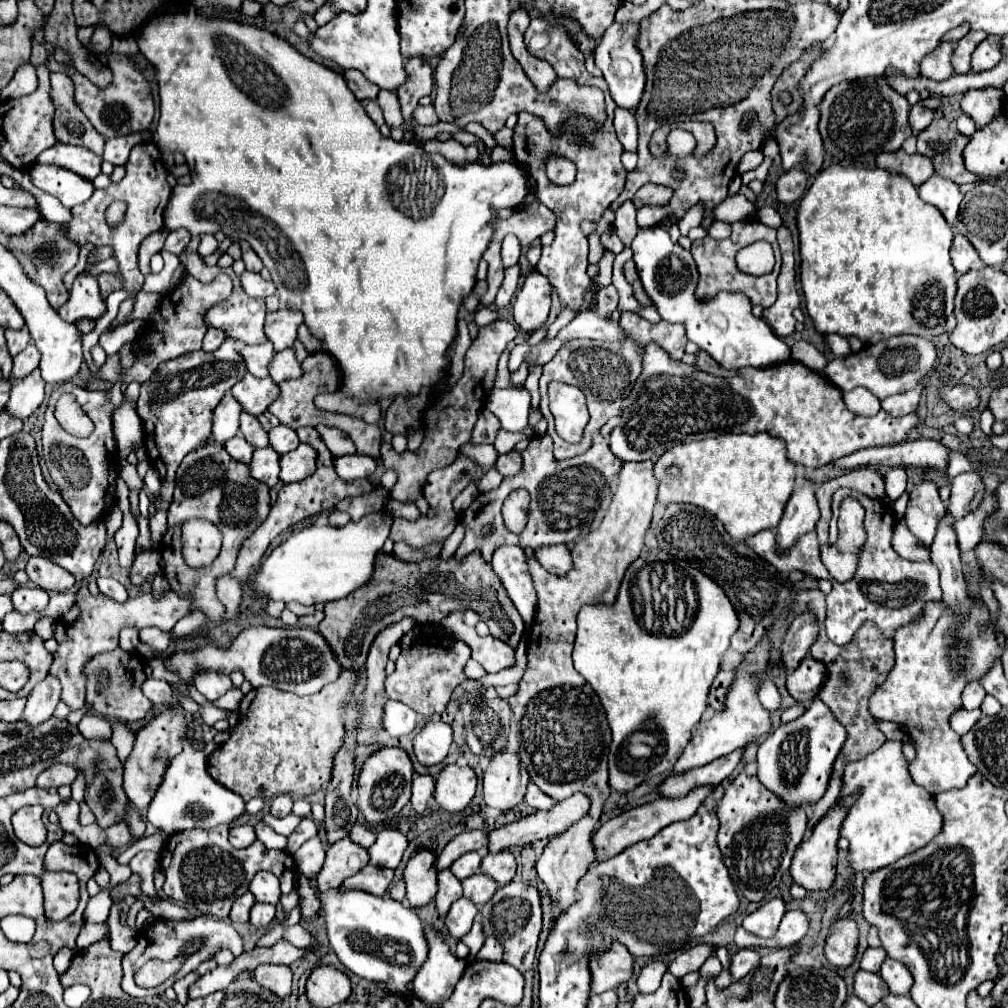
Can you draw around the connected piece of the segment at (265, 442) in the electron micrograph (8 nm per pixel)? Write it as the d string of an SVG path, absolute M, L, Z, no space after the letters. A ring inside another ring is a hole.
M247 412L241 414L241 434L247 438L249 444L253 444L255 448L265 448L269 446L269 436L263 430L263 426L259 424L259 420Z

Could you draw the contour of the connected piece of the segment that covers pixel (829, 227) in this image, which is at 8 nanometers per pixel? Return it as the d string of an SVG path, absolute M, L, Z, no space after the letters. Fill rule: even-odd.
M831 164L823 168L807 194L801 198L797 206L797 230L799 230L799 250L801 250L801 286L807 300L807 312L815 322L817 332L821 334L841 334L841 336L857 336L863 340L863 344L875 344L879 340L885 340L889 336L897 334L917 334L925 338L933 338L939 334L949 334L955 330L955 314L953 314L953 300L955 300L955 286L957 276L955 268L949 258L949 250L953 244L953 228L947 224L943 214L935 210L935 206L925 204L917 196L917 188L907 182L907 178L899 178L899 174L887 174L887 170L879 168L857 168L857 166L841 166Z

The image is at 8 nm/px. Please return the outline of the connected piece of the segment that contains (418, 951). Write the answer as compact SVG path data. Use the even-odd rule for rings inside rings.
M327 890L319 892L321 910L325 912L329 948L341 964L353 974L387 984L389 992L405 994L405 984L413 980L427 958L427 940L419 916L389 896L373 896L363 890Z

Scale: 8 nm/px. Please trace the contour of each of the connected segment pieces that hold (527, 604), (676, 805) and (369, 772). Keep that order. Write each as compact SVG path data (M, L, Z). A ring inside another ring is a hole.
M499 546L493 554L493 570L499 574L509 598L519 610L525 626L529 629L535 618L537 596L531 576L527 572L527 556L519 546Z
M697 786L687 796L681 796L681 798L659 798L655 802L649 802L649 804L643 804L643 806L637 806L637 808L631 808L631 810L623 812L621 816L613 818L613 820L607 820L599 828L599 832L593 836L593 848L595 848L597 860L605 860L609 856L615 856L615 854L623 852L627 846L635 844L635 842L649 840L651 836L655 836L665 826L669 826L673 822L679 822L679 820L691 818L713 790L715 790L715 786Z
M381 748L373 752L359 774L359 804L363 816L369 822L383 822L397 816L411 798L411 776L413 766L403 748Z

